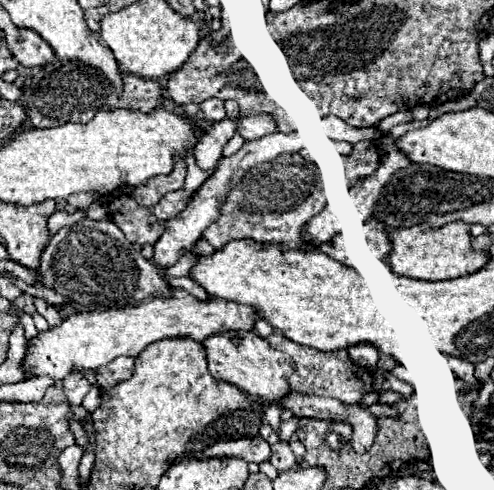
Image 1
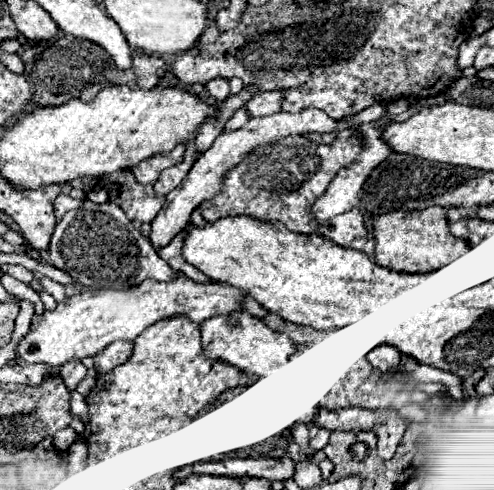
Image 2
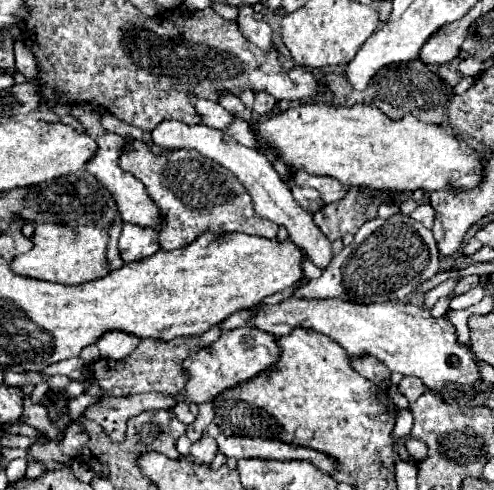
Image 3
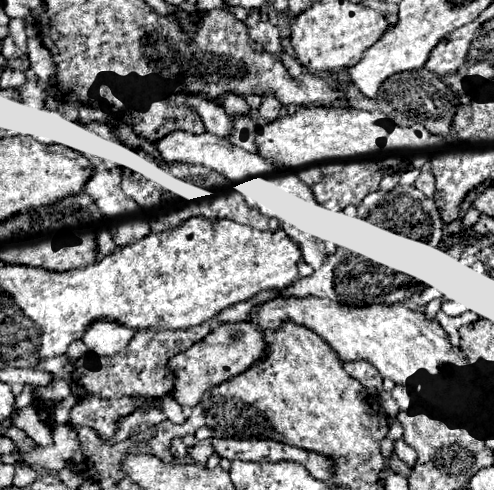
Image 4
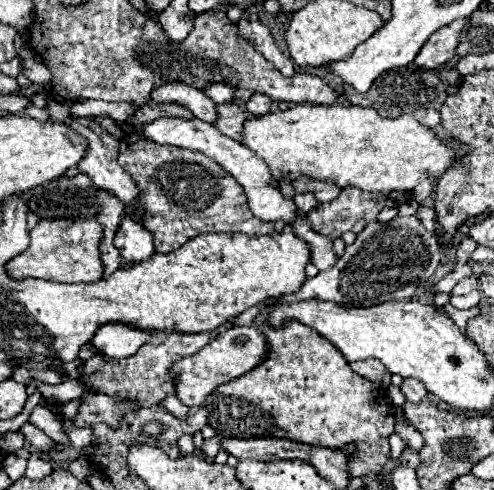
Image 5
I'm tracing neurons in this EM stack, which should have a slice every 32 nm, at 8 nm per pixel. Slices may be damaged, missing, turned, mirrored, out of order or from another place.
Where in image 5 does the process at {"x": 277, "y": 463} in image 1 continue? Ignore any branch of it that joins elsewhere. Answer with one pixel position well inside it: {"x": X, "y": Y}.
{"x": 210, "y": 449}

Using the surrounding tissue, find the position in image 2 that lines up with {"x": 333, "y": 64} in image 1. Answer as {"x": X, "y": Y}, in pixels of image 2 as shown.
{"x": 313, "y": 57}

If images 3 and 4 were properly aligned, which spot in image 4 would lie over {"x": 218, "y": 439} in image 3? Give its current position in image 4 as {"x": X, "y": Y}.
{"x": 211, "y": 441}

